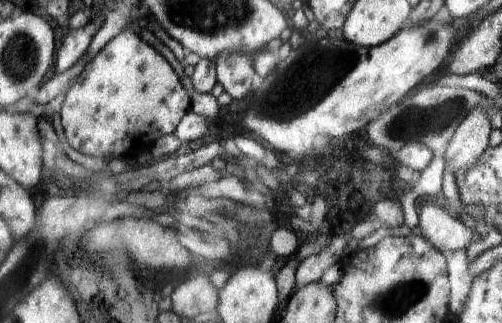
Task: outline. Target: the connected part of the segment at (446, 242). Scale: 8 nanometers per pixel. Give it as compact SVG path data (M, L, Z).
M426 203L418 209L419 227L425 239L436 243L440 249L467 251L477 235L460 218L449 215L446 208Z

